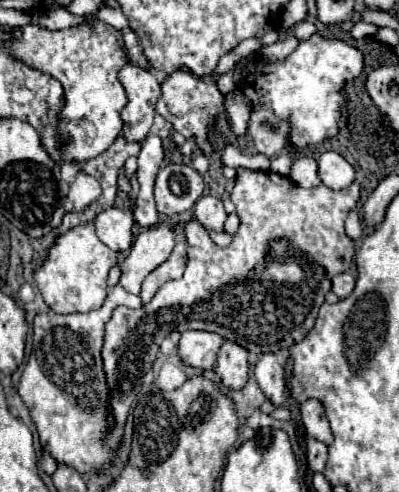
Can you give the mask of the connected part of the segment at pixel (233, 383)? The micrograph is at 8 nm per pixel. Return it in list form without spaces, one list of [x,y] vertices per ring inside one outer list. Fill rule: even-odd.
[[[227,340],[221,346],[215,372],[221,376],[223,386],[227,386],[231,390],[245,388],[247,370],[249,370],[247,358],[249,358],[249,352],[245,352],[245,348],[241,348],[239,344],[233,344],[233,342]]]

